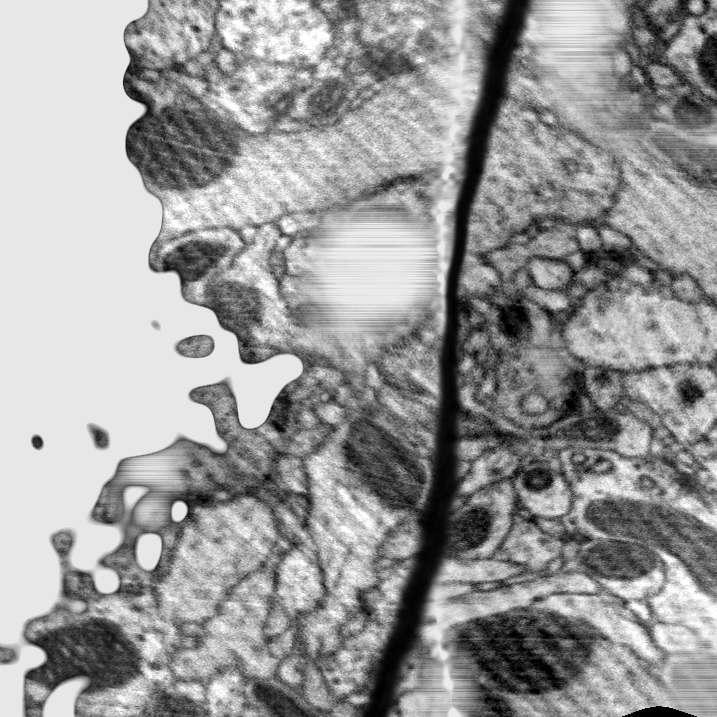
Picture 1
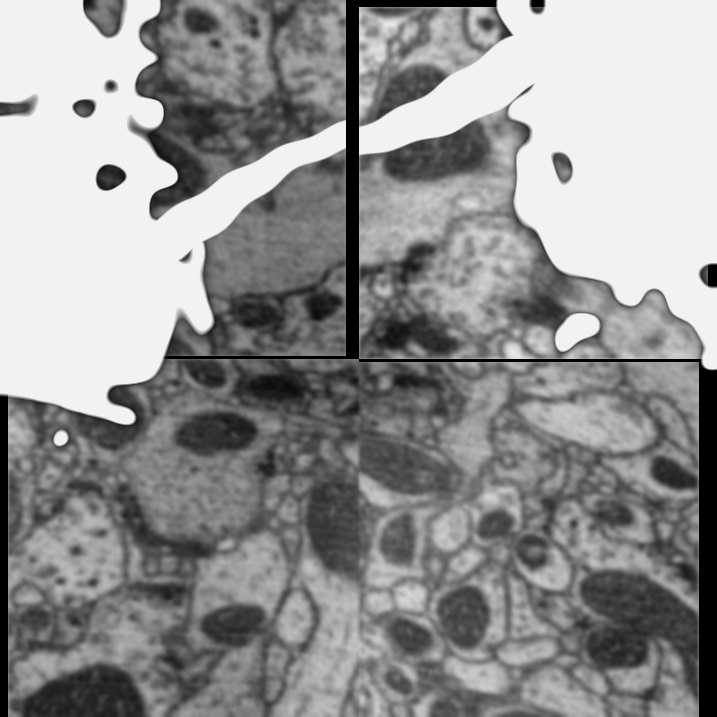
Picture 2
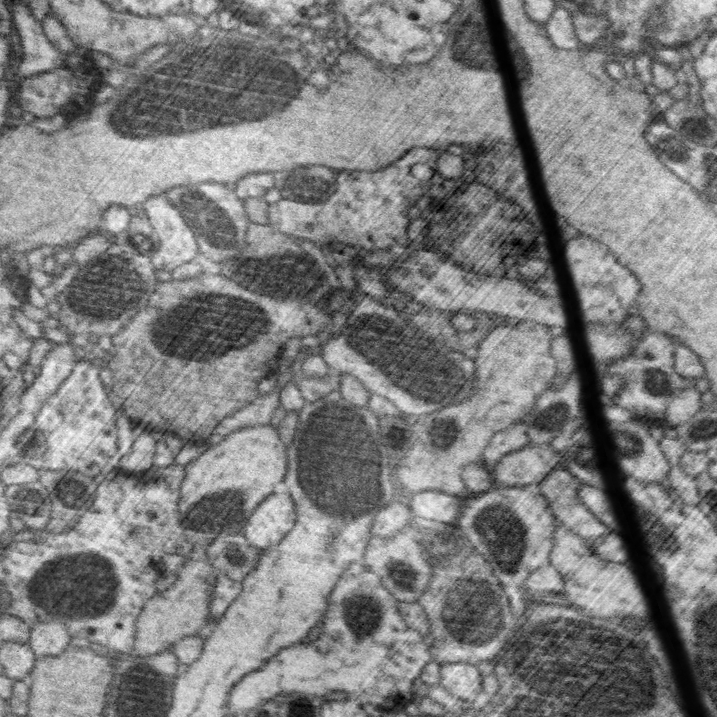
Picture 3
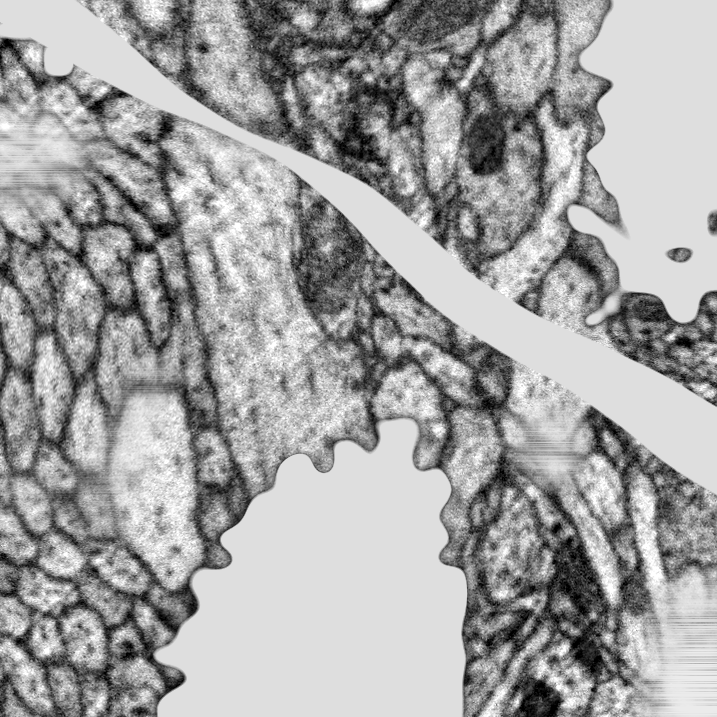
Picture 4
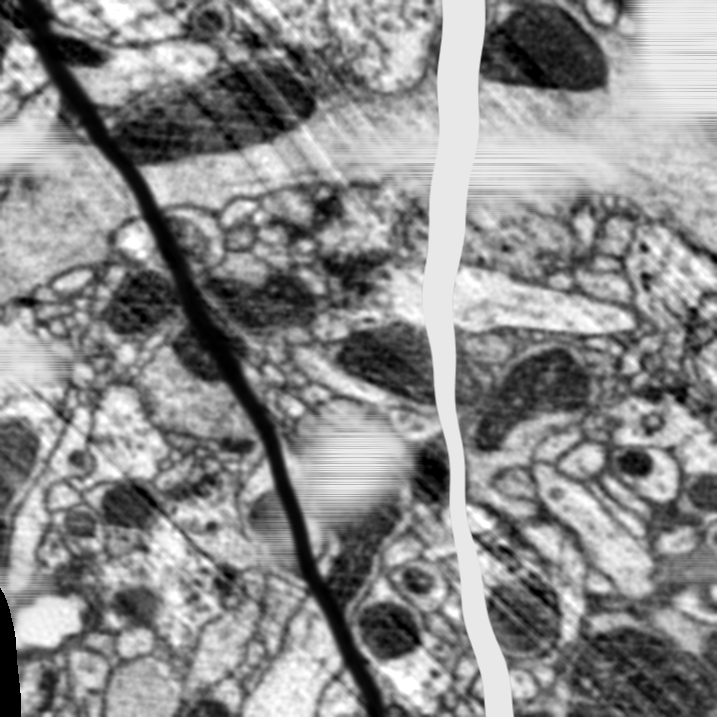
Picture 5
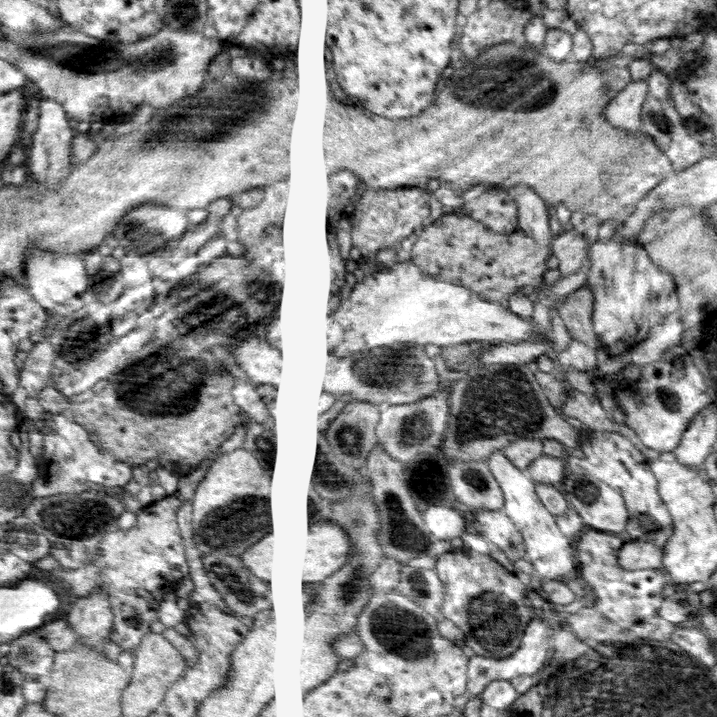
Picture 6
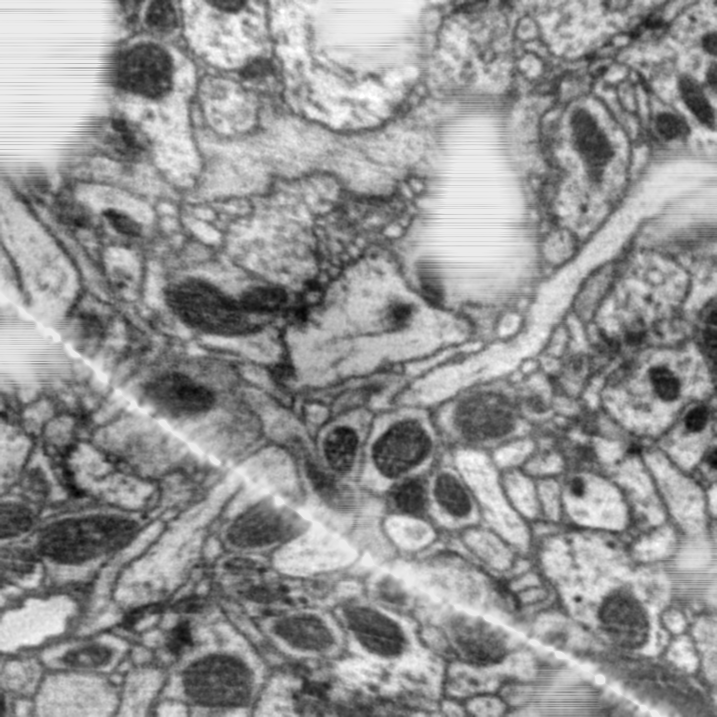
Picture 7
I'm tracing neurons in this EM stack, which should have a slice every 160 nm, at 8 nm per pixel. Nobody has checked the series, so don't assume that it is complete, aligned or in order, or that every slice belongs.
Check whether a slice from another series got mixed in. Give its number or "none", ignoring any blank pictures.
4

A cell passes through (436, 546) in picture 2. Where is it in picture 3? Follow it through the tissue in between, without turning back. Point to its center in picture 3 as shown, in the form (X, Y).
(510, 440)

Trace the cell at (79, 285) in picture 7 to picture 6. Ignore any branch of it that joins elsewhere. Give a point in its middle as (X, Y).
(59, 283)

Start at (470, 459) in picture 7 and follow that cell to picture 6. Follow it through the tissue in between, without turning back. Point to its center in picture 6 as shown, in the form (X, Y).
(551, 553)

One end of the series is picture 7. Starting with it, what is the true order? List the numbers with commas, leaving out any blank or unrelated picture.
7, 6, 5, 3, 2, 1

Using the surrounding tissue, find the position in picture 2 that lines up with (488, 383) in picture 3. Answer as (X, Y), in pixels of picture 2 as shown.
(445, 474)

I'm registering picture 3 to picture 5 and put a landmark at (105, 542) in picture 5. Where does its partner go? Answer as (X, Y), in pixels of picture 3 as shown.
(48, 521)

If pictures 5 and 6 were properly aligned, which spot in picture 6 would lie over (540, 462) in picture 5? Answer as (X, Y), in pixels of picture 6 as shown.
(499, 471)

